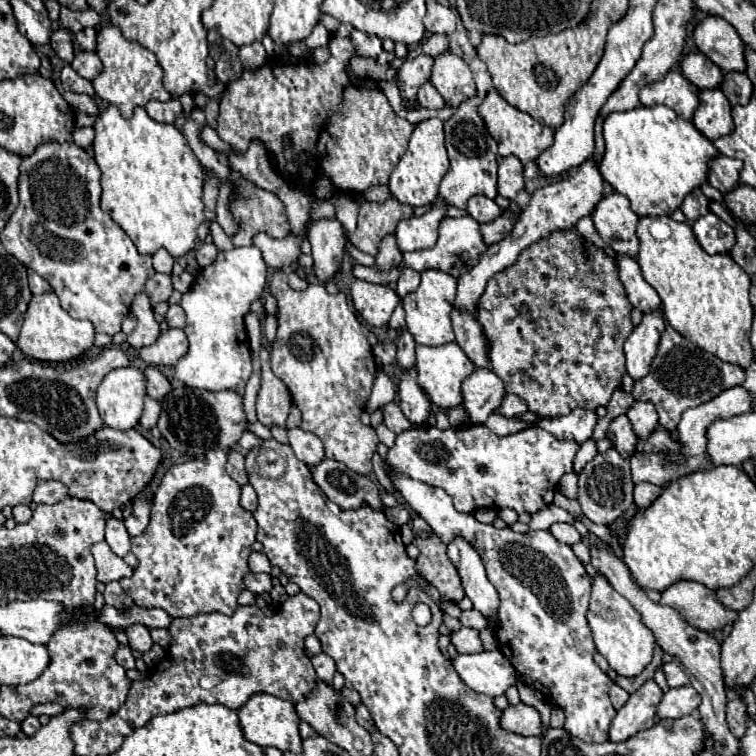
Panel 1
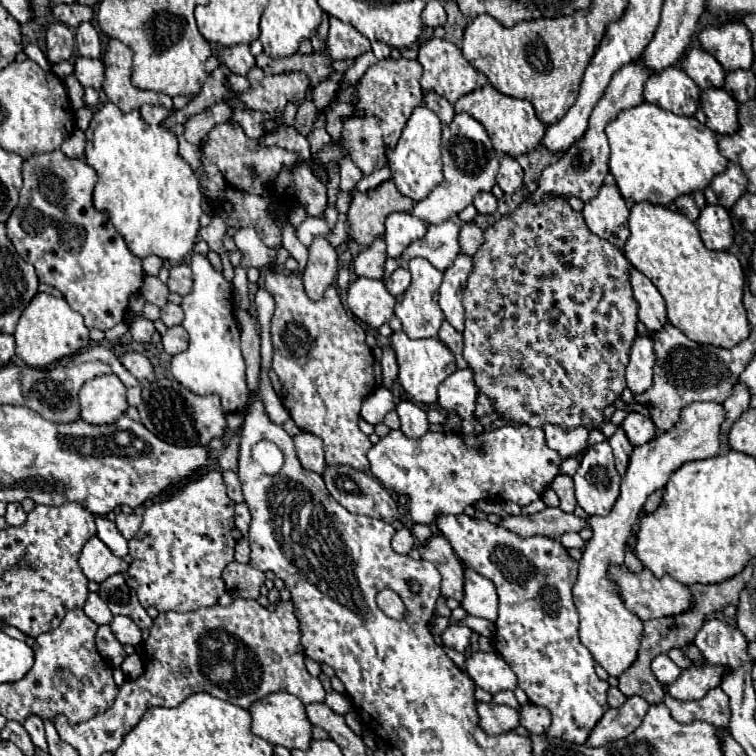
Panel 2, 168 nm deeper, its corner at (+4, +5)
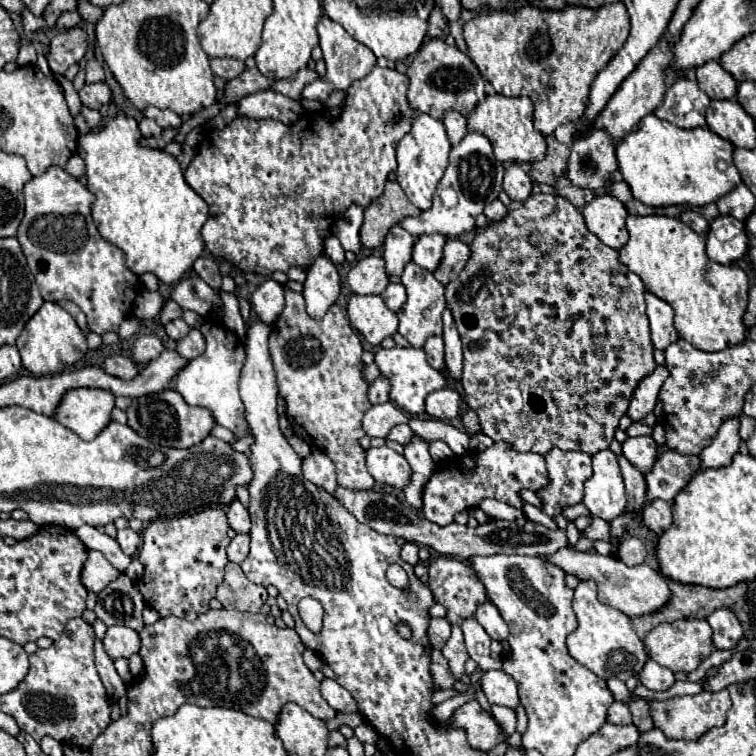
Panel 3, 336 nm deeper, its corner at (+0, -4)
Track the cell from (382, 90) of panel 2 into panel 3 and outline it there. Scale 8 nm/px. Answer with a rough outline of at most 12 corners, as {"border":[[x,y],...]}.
{"border":[[379,65],[337,117],[237,117],[185,169],[215,259],[309,269],[411,129]]}

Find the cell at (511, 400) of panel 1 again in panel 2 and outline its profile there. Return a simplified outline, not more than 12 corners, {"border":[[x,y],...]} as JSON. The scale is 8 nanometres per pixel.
{"border":[[485,394],[477,396],[475,416],[483,418],[493,412],[491,398]]}

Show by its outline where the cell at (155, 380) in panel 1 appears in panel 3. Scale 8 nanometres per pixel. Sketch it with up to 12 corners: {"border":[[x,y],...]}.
{"border":[[123,355],[105,357],[103,369],[119,379],[133,379],[137,365]]}

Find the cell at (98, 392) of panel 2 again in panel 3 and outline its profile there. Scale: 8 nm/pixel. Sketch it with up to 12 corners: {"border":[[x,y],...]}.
{"border":[[71,389],[53,419],[95,439],[111,421],[115,395]]}

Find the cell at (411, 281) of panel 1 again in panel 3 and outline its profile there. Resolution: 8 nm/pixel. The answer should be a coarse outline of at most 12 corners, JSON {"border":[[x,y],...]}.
{"border":[[389,283],[381,293],[391,311],[399,311],[407,299],[401,283]]}

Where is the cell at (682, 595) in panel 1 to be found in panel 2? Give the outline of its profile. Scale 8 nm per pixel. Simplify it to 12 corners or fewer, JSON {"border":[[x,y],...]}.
{"border":[[625,566],[609,574],[641,620],[681,614],[691,588]]}

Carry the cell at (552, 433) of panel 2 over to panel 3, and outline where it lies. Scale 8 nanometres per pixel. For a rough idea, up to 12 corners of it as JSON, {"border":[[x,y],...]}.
{"border":[[559,451],[545,455],[547,487],[537,491],[541,511],[561,515],[583,501],[591,455]]}

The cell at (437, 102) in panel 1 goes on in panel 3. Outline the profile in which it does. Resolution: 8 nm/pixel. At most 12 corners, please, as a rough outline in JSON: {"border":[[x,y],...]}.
{"border":[[457,111],[443,117],[451,145],[467,135],[467,119]]}

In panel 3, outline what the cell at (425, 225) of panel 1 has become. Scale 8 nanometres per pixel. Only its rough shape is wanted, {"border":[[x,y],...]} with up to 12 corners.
{"border":[[401,225],[383,243],[387,275],[401,275],[411,261],[415,237]]}

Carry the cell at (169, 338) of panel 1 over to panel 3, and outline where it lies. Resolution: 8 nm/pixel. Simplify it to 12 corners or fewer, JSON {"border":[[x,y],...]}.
{"border":[[191,329],[177,343],[185,359],[195,359],[205,351],[199,329]]}

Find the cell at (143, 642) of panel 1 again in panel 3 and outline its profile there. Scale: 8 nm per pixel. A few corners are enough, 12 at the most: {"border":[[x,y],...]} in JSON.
{"border":[[125,625],[109,627],[105,653],[115,661],[139,651],[137,631]]}

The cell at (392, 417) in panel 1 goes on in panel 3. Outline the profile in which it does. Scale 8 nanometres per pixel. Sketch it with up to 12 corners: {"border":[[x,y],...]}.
{"border":[[395,425],[387,439],[401,445],[413,439],[409,425]]}

